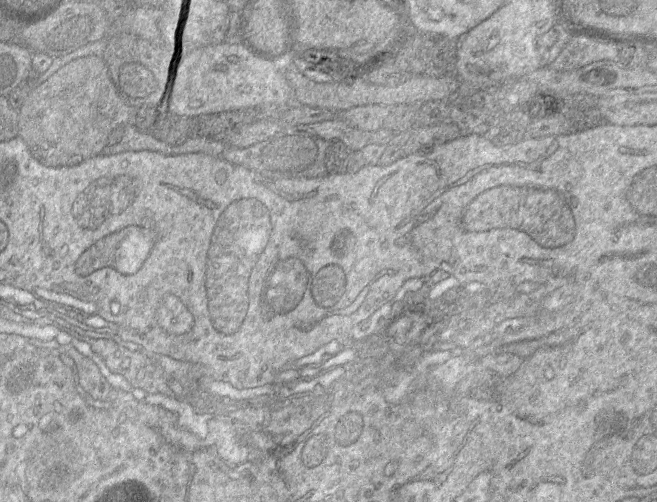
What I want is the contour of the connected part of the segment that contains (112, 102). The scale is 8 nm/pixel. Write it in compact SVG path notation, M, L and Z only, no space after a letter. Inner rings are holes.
M96 55L78 57L59 68L46 81L44 81L41 85L28 93L23 105L18 110L18 136L21 137L26 143L31 154L45 166L67 166L67 162L71 158L88 159L101 154L105 146L108 145L108 137L110 133L115 128L119 126L126 126L128 123L130 123L131 107L135 106L129 106L128 104L124 103L122 99L118 96L114 85L110 80L108 68L104 63L102 57L98 57Z

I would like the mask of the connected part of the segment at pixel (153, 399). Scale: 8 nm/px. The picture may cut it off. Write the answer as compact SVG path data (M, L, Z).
M148 393L145 396L138 395L137 399L172 412L182 429L200 439L205 439L203 437L208 435L208 421L214 419L214 415L197 411L188 401L174 395L160 393Z

